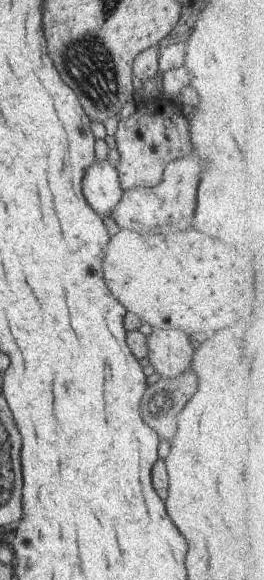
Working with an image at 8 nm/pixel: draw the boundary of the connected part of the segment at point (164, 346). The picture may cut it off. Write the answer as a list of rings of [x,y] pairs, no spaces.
[[[154,329],[147,336],[148,359],[162,379],[174,379],[191,367],[196,348],[180,329]]]

